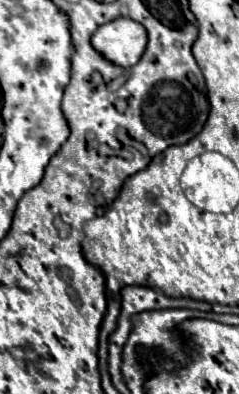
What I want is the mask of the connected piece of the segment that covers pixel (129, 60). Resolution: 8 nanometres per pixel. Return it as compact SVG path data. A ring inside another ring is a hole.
M119 17L105 25L99 25L91 35L91 45L107 61L119 67L133 67L147 45L145 27L133 19Z

